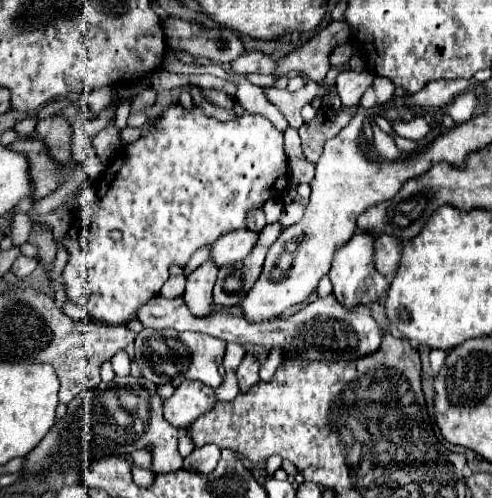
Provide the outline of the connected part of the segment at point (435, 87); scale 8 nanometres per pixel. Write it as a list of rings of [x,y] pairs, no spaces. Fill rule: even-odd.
[[[438,79],[425,85],[418,93],[411,95],[411,106],[421,107],[438,107],[438,105],[446,105],[448,101],[454,101],[456,95],[466,91],[466,81],[458,79],[458,81],[446,81],[446,79]]]

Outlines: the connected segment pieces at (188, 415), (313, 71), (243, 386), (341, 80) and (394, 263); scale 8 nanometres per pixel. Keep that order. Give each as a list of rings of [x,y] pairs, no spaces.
[[[198,381],[180,383],[172,397],[164,399],[164,419],[178,429],[188,427],[196,417],[210,411],[216,403],[212,387]]]
[[[332,21],[324,29],[320,29],[314,37],[310,37],[304,45],[294,49],[290,55],[278,61],[274,77],[280,79],[290,71],[302,71],[308,75],[310,81],[322,83],[326,73],[330,71],[330,51],[346,43],[350,39],[350,27],[344,21]]]
[[[246,353],[240,367],[238,367],[238,383],[240,383],[240,391],[248,391],[254,383],[258,383],[258,369],[260,369],[260,361],[256,357],[256,353]]]
[[[342,71],[336,77],[338,97],[344,107],[356,107],[362,93],[370,87],[374,81],[372,73],[356,73],[356,71]]]
[[[380,235],[374,243],[374,267],[386,277],[396,271],[402,255],[402,245],[390,235]]]

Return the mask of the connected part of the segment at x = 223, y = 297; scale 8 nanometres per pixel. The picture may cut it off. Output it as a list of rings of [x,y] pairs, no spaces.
[[[278,223],[266,225],[258,237],[258,243],[254,245],[254,249],[250,251],[250,255],[246,259],[242,259],[240,263],[220,267],[218,279],[214,285],[214,303],[216,305],[236,305],[240,299],[244,299],[244,295],[256,283],[256,279],[262,271],[266,253],[270,249],[270,245],[276,241],[276,237],[280,235],[280,231],[282,229]]]

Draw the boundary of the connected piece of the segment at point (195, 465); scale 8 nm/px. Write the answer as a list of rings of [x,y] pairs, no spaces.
[[[204,445],[200,449],[194,449],[192,455],[184,459],[184,469],[194,471],[194,473],[212,473],[218,459],[220,459],[220,447]]]

